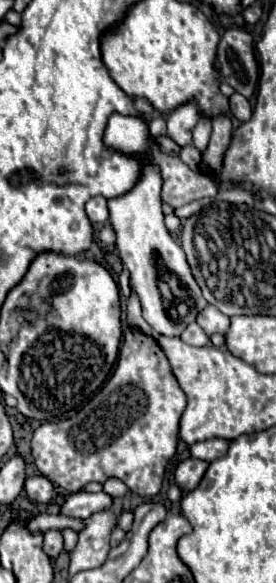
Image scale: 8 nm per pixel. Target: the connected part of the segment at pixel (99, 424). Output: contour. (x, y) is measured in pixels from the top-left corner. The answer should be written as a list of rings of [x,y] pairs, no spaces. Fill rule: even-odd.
[[[129,327],[123,335],[123,345],[119,349],[119,361],[117,361],[117,367],[113,371],[113,375],[109,377],[109,381],[103,385],[103,389],[91,399],[89,405],[85,405],[75,417],[71,419],[65,419],[65,421],[59,421],[59,423],[43,423],[35,435],[33,435],[33,441],[31,441],[31,451],[33,451],[33,459],[35,459],[35,465],[37,469],[51,481],[51,483],[57,483],[59,487],[67,489],[67,491],[81,491],[87,483],[91,481],[99,481],[99,483],[105,483],[109,477],[117,477],[121,479],[133,493],[141,495],[141,497],[155,497],[161,489],[161,483],[163,483],[163,475],[165,475],[165,467],[167,463],[171,461],[171,457],[175,455],[177,451],[177,441],[179,441],[179,419],[181,419],[181,413],[187,405],[187,397],[183,395],[183,389],[179,387],[179,383],[175,383],[175,375],[171,375],[171,365],[169,365],[169,359],[163,355],[163,349],[159,347],[159,343],[155,343],[155,339],[151,335],[145,335],[143,331],[139,331],[137,327]]]

